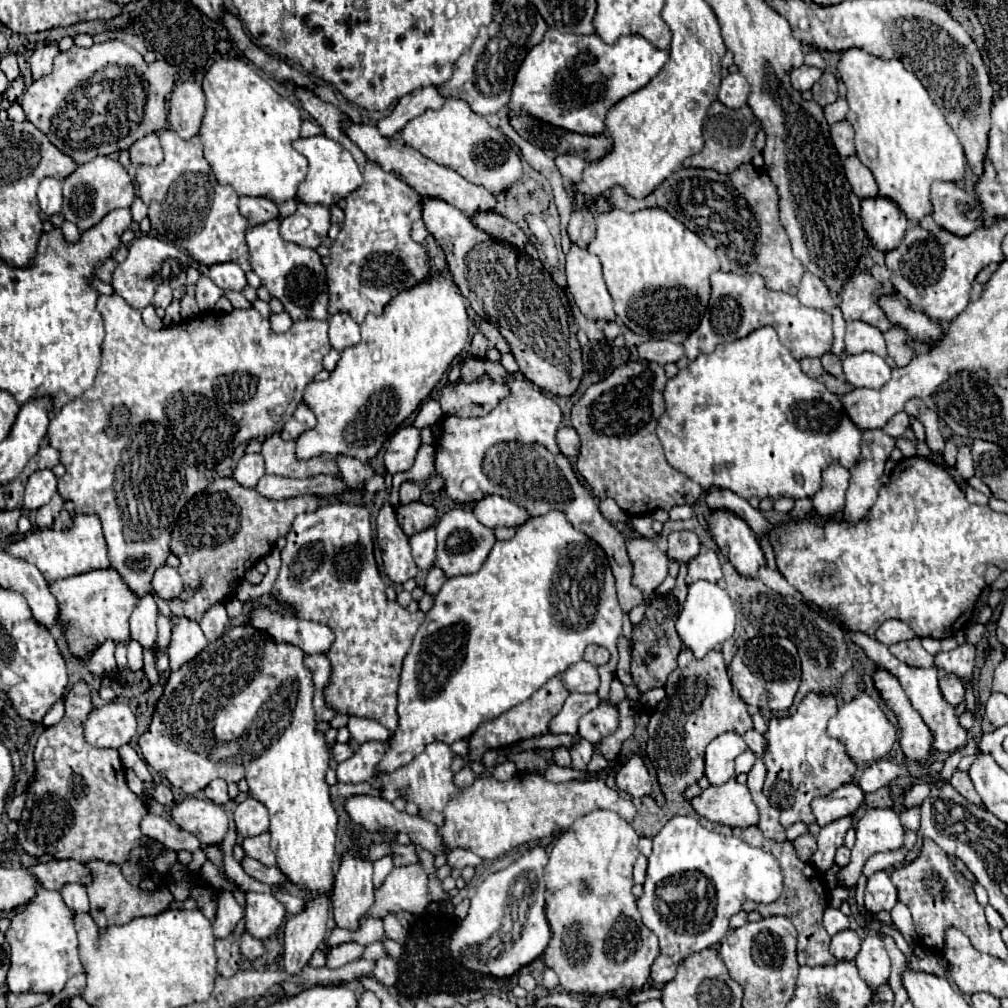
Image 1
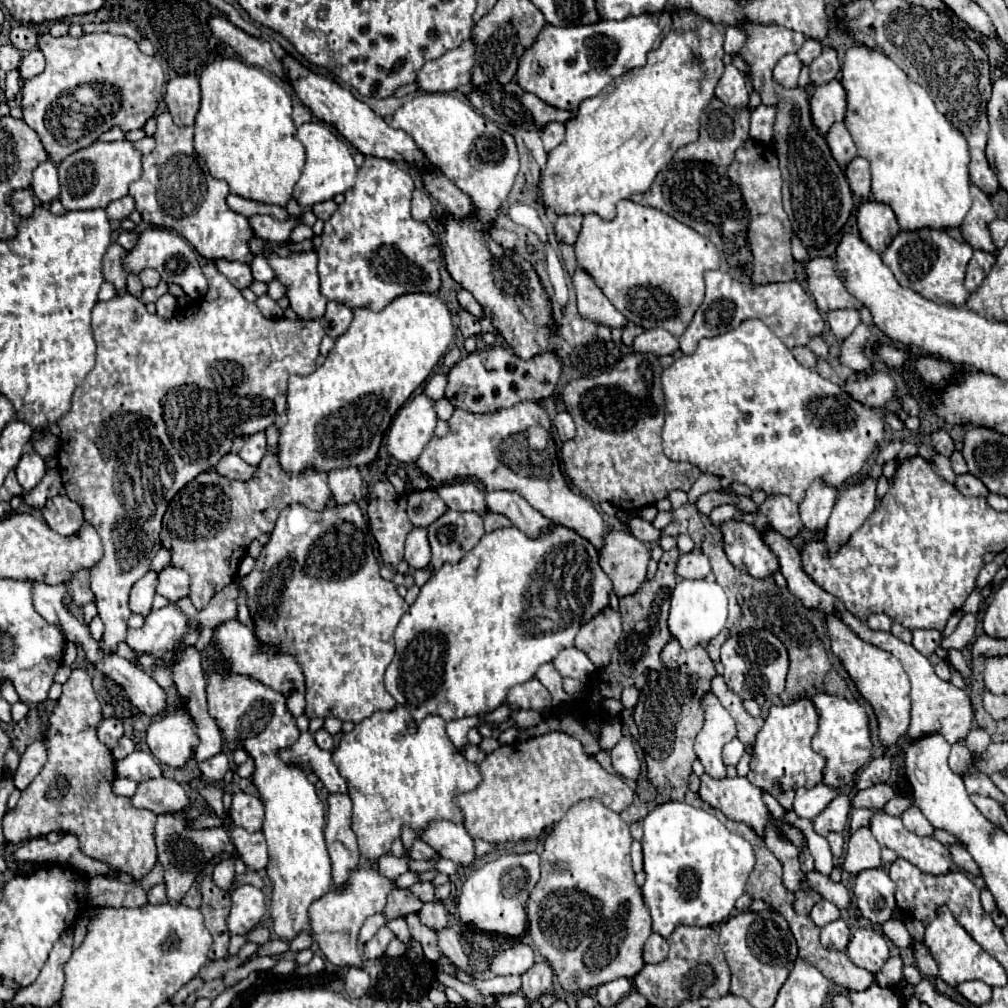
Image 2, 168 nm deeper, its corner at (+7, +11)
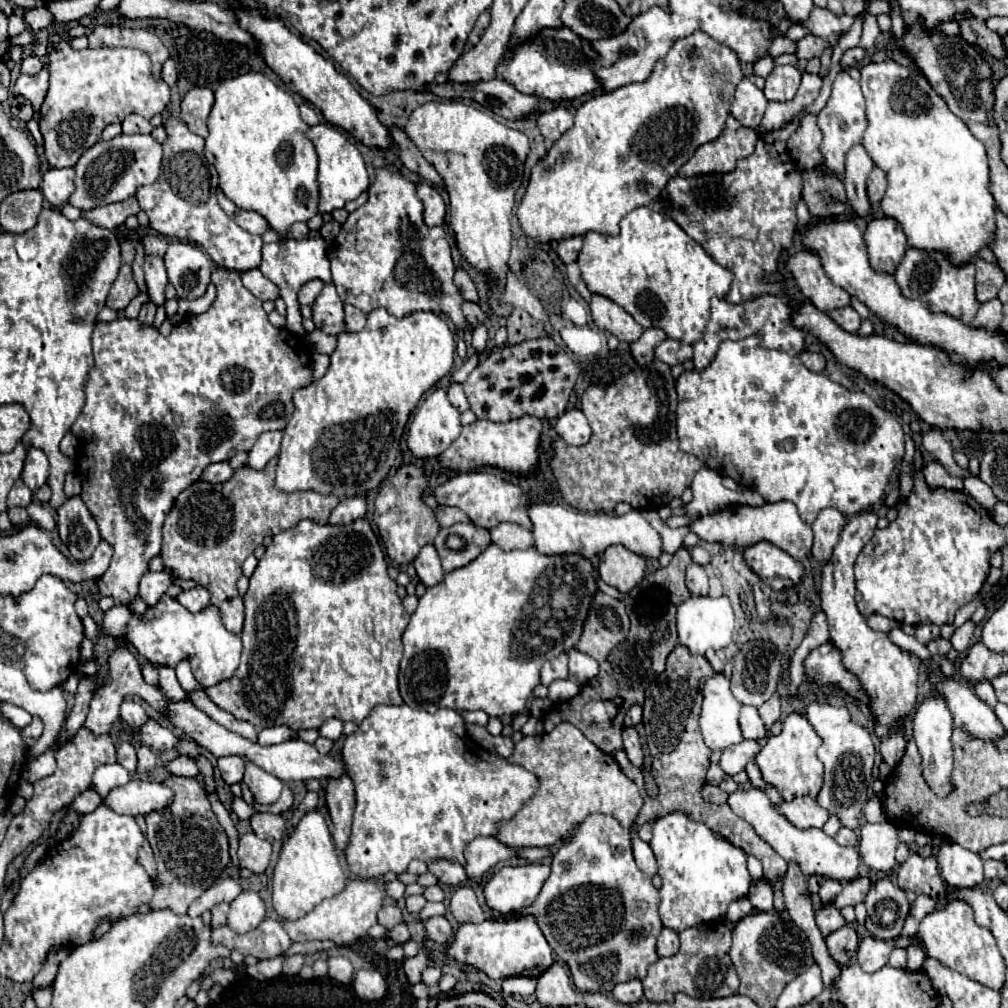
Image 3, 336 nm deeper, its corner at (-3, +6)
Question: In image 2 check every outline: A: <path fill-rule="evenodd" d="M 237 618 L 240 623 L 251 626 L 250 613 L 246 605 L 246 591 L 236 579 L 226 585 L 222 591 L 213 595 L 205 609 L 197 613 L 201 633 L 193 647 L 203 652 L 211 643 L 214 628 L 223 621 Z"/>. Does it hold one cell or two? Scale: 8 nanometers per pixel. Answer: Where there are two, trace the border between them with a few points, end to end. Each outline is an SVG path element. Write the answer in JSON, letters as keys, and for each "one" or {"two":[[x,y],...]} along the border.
{"A":{"two":[[240,585],[236,600],[236,616]]}}

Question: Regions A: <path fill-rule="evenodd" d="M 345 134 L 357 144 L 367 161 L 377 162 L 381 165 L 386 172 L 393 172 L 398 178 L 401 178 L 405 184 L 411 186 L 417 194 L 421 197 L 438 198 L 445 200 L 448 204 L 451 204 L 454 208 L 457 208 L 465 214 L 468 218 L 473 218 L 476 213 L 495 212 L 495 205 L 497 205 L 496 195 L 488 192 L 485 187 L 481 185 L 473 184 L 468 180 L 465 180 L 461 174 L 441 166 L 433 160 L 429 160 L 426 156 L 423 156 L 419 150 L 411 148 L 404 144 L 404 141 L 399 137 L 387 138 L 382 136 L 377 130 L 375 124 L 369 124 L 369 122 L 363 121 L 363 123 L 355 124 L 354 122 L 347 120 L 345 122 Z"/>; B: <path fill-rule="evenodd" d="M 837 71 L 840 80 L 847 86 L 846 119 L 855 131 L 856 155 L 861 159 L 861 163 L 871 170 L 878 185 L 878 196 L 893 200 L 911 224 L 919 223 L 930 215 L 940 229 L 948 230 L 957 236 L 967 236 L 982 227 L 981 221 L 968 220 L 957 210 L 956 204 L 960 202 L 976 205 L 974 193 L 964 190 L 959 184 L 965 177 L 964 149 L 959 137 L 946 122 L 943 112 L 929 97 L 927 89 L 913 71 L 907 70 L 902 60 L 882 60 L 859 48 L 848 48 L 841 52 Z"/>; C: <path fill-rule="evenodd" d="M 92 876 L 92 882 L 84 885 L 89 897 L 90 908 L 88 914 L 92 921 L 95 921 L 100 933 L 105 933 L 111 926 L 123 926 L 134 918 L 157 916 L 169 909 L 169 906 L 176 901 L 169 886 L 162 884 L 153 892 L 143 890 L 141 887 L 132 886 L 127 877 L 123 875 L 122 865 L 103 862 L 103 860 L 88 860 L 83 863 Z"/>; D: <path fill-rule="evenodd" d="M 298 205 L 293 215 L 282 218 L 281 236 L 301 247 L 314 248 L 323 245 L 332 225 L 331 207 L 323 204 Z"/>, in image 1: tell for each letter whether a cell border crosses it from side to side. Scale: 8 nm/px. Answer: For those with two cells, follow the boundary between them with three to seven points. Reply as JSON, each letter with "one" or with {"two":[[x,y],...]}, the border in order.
{"A":"one","B":{"two":[[958,184],[942,180],[934,180],[931,183],[929,188],[930,215]]},"C":"one","D":"one"}

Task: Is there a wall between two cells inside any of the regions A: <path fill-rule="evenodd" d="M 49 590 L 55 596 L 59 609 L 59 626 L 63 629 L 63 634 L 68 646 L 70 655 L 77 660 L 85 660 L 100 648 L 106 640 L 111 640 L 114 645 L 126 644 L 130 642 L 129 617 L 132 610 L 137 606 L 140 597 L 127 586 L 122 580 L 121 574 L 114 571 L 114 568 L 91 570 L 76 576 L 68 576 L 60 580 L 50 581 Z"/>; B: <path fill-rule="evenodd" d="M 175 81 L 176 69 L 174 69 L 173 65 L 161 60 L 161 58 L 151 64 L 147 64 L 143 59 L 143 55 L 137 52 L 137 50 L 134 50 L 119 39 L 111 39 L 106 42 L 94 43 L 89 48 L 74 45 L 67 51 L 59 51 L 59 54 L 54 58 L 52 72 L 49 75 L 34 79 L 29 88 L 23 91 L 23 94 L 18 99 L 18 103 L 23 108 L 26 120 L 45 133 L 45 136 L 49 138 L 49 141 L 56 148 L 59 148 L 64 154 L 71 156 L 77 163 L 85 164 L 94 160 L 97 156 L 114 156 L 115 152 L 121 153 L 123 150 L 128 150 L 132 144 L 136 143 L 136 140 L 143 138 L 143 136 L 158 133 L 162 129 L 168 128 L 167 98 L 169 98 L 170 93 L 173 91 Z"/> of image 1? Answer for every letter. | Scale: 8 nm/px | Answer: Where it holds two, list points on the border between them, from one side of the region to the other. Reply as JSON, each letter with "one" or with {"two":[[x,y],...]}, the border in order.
{"A":"one","B":"one"}

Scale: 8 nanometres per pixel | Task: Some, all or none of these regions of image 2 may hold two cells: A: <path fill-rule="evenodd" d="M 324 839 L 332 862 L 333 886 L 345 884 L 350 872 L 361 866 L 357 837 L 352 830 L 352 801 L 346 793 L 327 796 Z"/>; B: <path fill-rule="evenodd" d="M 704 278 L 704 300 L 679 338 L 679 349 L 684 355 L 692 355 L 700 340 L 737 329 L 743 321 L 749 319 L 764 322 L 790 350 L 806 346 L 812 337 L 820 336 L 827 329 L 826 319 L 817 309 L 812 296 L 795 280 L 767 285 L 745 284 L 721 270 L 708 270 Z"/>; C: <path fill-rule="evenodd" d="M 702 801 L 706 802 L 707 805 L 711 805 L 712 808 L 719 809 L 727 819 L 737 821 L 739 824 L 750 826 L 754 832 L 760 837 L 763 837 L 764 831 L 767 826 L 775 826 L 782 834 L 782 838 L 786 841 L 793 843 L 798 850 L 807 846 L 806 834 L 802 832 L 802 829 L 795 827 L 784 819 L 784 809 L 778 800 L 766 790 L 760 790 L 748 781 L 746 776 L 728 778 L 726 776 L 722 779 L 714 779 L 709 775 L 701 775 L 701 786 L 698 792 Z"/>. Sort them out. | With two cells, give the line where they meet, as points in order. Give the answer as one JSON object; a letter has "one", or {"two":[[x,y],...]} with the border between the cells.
{"A":"one","B":"one","C":{"two":[[763,790],[761,793],[763,802],[776,817],[783,819]]}}

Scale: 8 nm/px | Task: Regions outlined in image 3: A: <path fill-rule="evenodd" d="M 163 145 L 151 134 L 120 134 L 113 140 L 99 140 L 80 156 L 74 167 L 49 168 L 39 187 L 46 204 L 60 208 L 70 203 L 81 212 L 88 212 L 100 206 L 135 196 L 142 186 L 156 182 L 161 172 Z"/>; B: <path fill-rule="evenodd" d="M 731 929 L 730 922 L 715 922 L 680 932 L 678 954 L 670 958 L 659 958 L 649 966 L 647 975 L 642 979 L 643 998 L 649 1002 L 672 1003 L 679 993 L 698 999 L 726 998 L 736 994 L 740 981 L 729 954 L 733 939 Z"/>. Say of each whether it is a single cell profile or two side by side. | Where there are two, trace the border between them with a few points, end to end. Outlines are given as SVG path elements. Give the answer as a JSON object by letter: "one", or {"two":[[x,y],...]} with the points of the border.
{"A":{"two":[[74,167],[74,188],[67,200],[68,202]]},"B":"one"}

